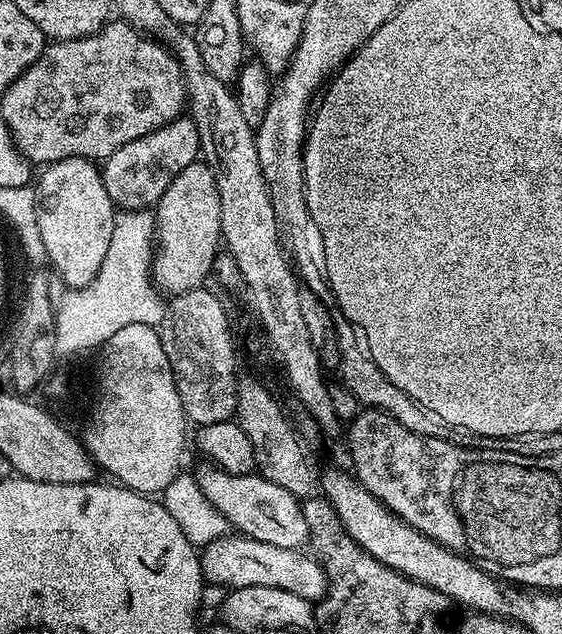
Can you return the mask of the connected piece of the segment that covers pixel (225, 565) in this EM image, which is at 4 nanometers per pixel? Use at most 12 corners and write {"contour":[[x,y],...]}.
{"contour":[[239,534],[205,545],[200,568],[227,590],[328,593],[315,556]]}

